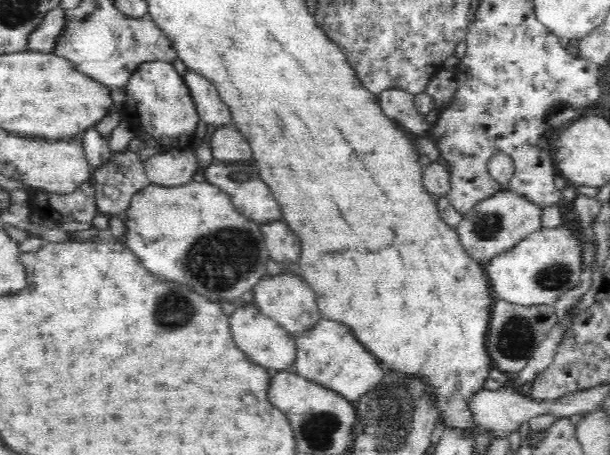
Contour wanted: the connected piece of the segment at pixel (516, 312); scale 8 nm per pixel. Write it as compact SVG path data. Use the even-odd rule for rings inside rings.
M497 299L491 308L491 317L487 335L487 351L495 368L511 375L524 368L532 356L535 346L545 337L546 332L557 321L553 305L539 304L524 306Z

